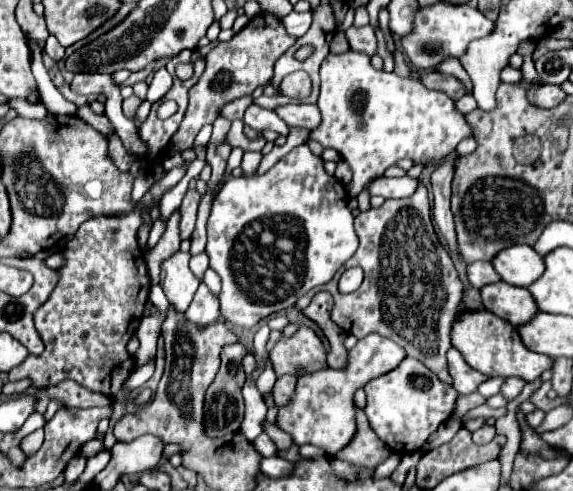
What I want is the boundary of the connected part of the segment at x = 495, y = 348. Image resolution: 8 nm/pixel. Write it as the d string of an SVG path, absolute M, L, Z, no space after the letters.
M483 309L483 311L465 311L465 315L461 315L461 319L455 319L453 325L453 345L461 351L463 359L479 373L487 375L487 377L519 377L523 381L535 381L541 377L543 371L553 367L553 359L535 351L529 351L521 339L521 335L517 333L517 329L493 315L491 311Z

